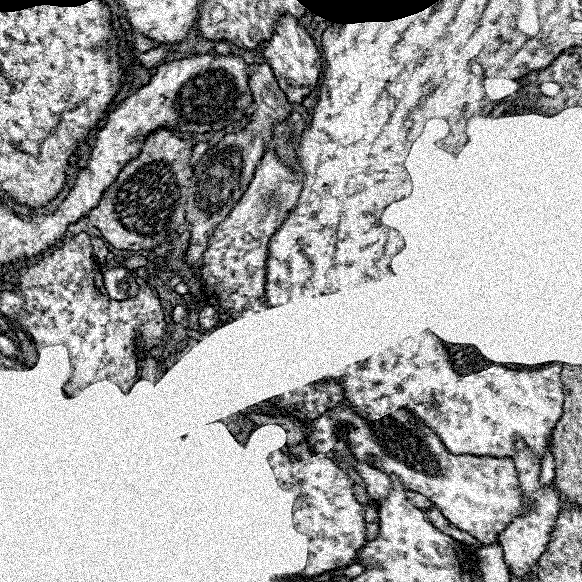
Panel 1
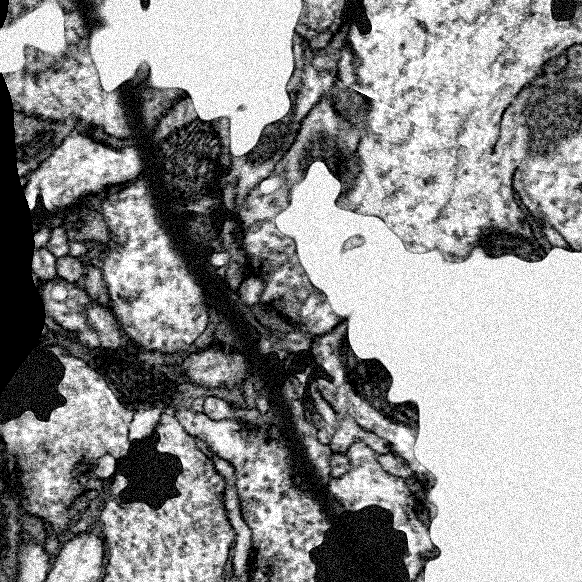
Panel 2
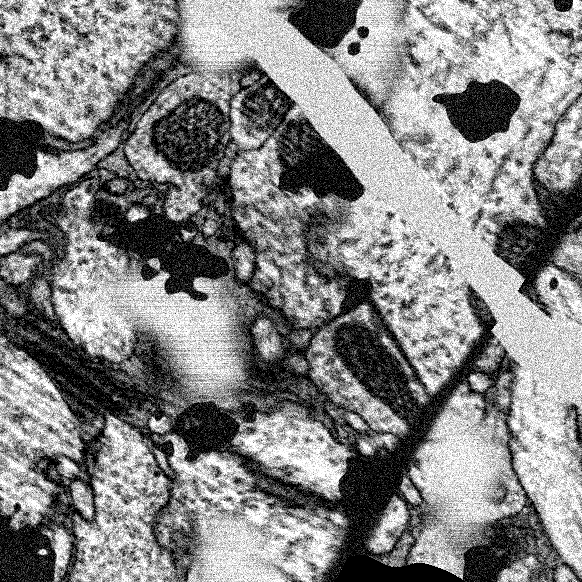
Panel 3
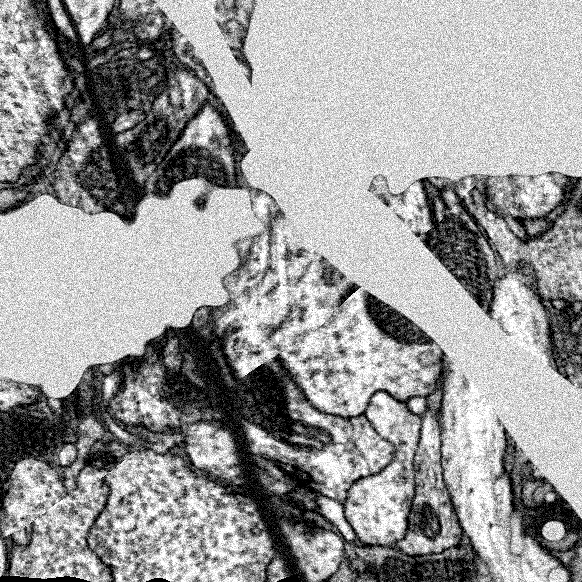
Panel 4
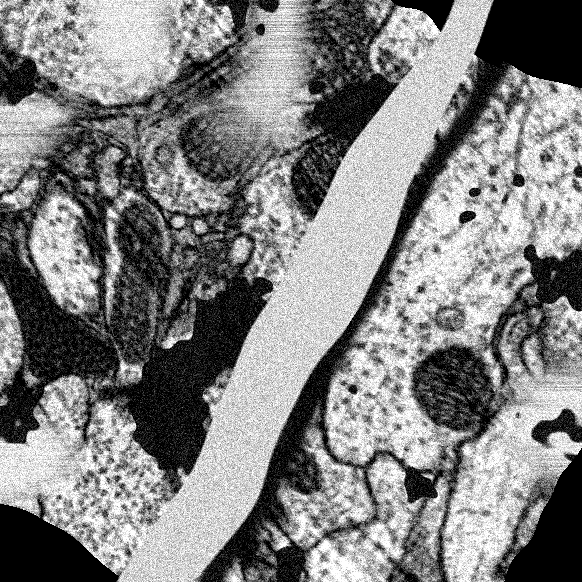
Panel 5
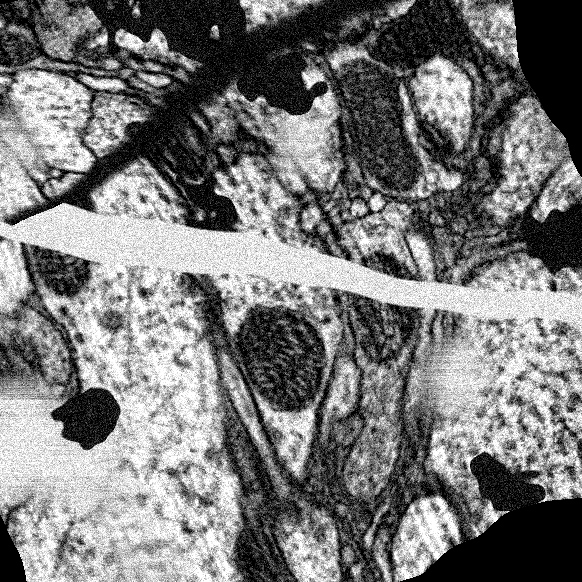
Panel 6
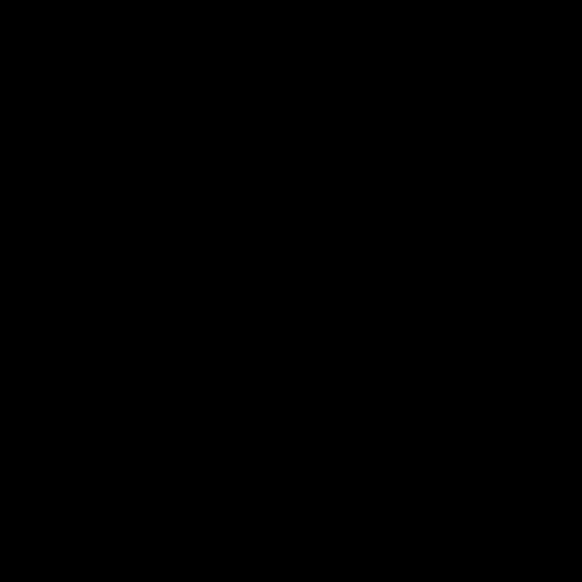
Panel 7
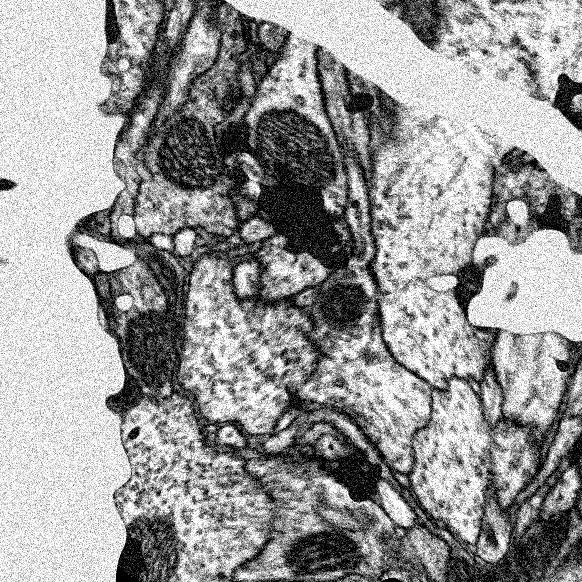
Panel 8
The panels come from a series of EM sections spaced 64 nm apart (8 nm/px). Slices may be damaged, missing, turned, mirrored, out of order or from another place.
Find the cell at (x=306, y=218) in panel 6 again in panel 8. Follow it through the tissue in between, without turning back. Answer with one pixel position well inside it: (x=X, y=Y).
(x=255, y=229)

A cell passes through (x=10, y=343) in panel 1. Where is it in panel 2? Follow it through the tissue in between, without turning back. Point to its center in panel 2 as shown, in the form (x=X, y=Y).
(x=70, y=269)

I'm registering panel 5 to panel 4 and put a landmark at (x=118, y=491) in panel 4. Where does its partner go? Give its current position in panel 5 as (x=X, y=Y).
(x=91, y=448)

